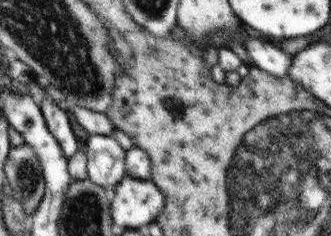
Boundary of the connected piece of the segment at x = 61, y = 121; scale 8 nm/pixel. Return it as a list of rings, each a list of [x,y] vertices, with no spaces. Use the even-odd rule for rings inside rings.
[[[44,96],[41,102],[41,112],[44,115],[49,131],[63,148],[67,158],[79,154],[77,149],[78,138],[74,135],[70,121],[68,121],[68,113],[61,110],[50,96]]]

